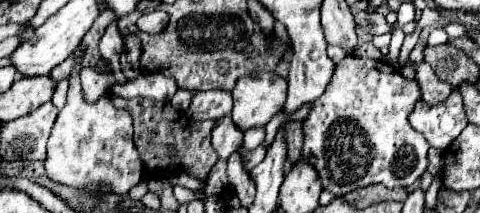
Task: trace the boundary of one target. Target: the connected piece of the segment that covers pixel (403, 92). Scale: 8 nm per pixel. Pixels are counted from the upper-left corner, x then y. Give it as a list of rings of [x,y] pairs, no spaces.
[[[345,57],[339,63],[335,63],[333,79],[329,81],[325,93],[317,101],[311,103],[311,111],[309,111],[309,115],[303,121],[303,149],[301,149],[301,157],[305,161],[309,161],[317,169],[317,173],[321,177],[321,183],[323,183],[323,189],[325,191],[331,191],[335,197],[339,197],[339,195],[345,195],[349,191],[355,191],[359,187],[367,187],[367,185],[373,185],[373,183],[383,183],[385,187],[391,187],[391,189],[393,187],[409,187],[409,185],[413,185],[421,177],[421,173],[427,169],[427,149],[429,149],[427,143],[425,143],[425,137],[421,133],[413,131],[413,127],[407,121],[409,113],[413,111],[413,107],[415,107],[415,103],[419,99],[421,99],[421,93],[419,93],[417,81],[415,79],[411,79],[411,81],[409,79],[403,79],[399,71],[395,71],[391,65],[387,65],[383,61],[359,59],[359,57]]]

